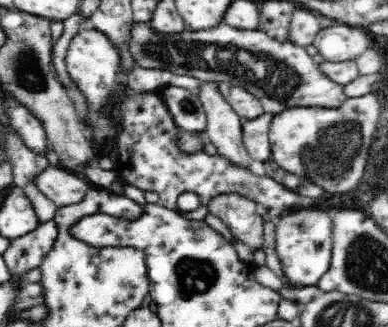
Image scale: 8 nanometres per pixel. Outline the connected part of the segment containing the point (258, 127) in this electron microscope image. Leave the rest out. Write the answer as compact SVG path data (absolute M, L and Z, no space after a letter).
M266 113L241 123L243 145L254 161L263 163L272 157L271 142L268 140L271 120L273 115Z

